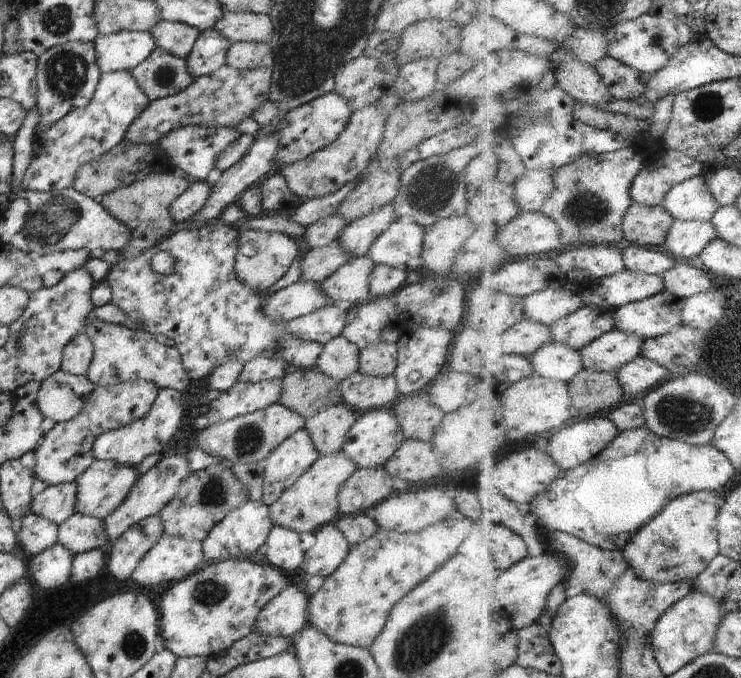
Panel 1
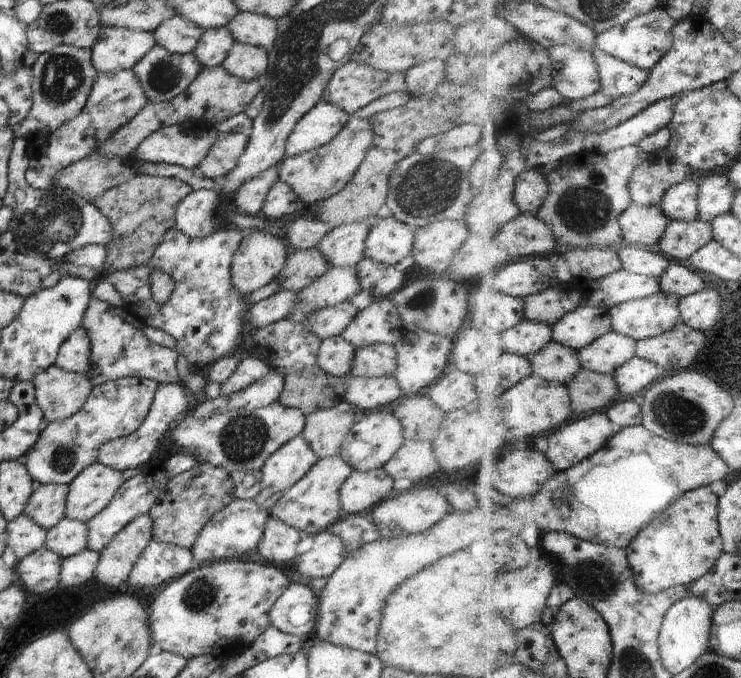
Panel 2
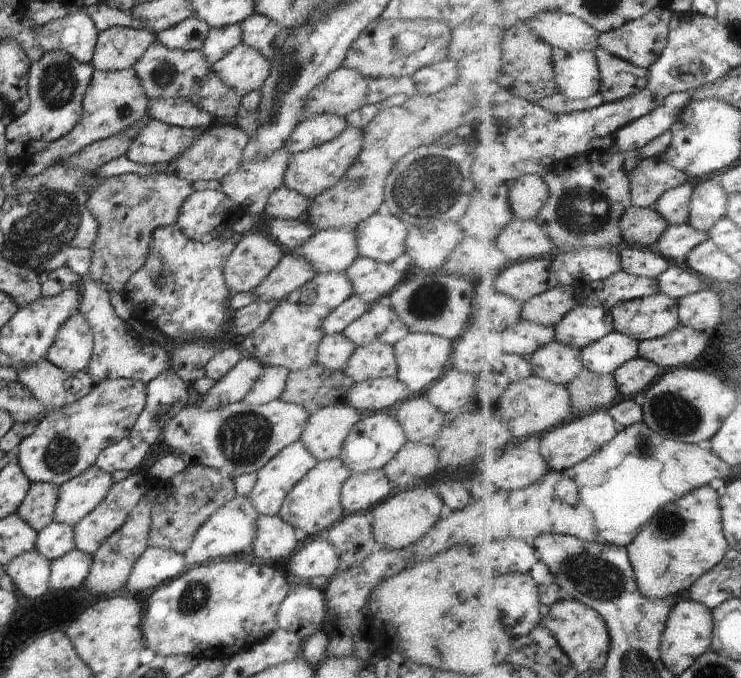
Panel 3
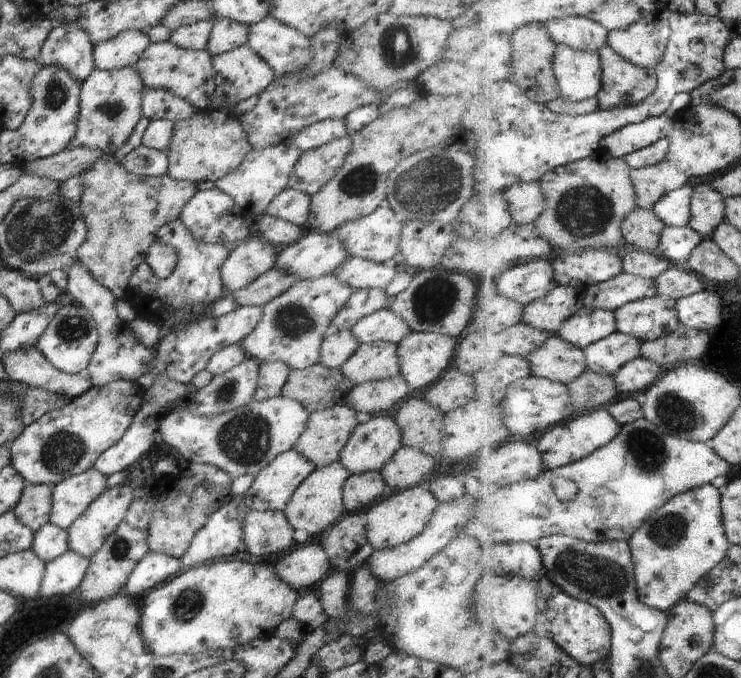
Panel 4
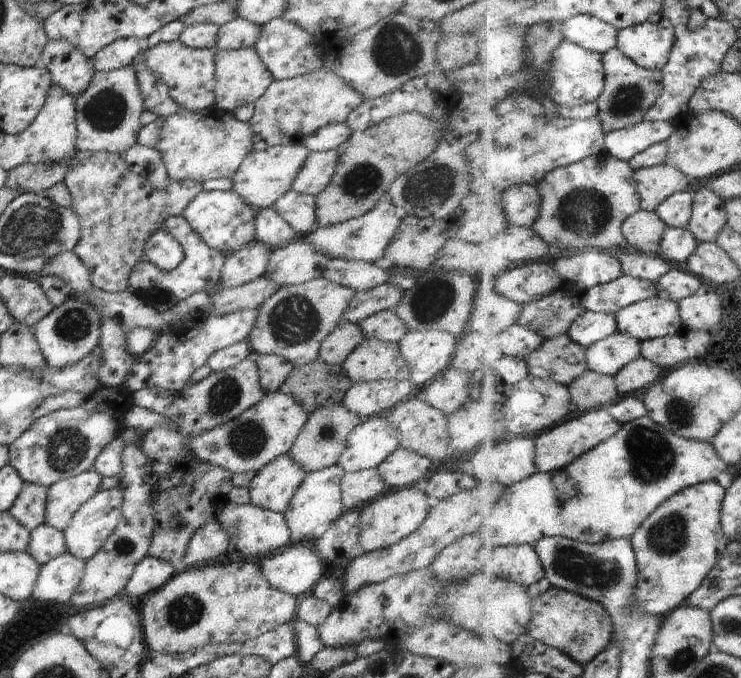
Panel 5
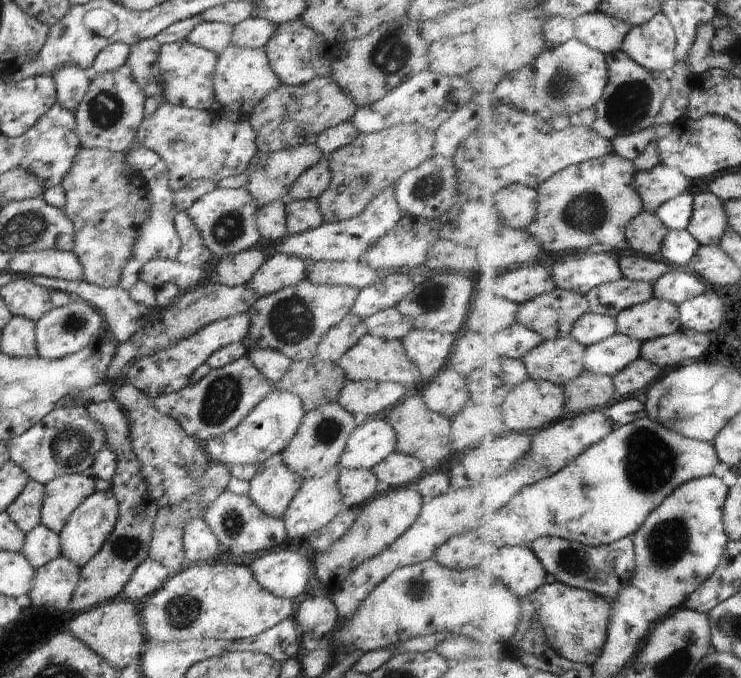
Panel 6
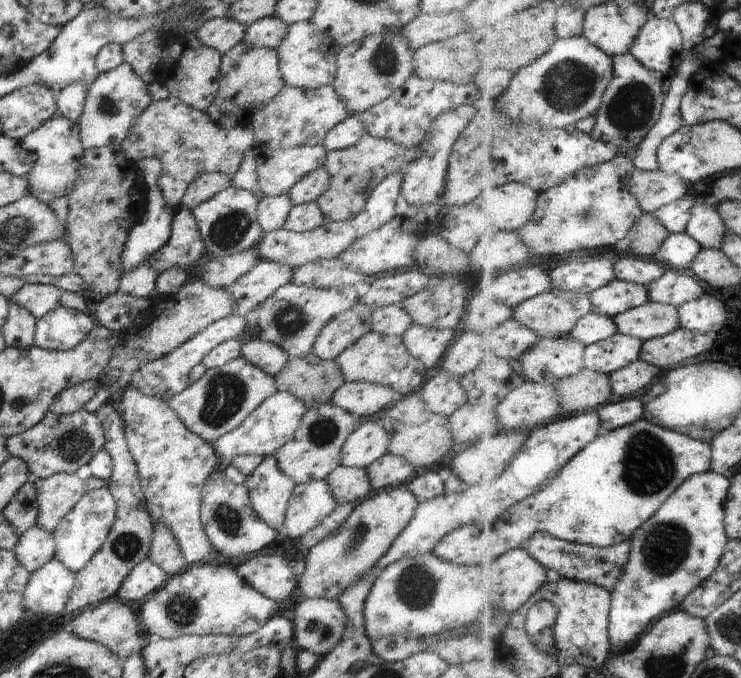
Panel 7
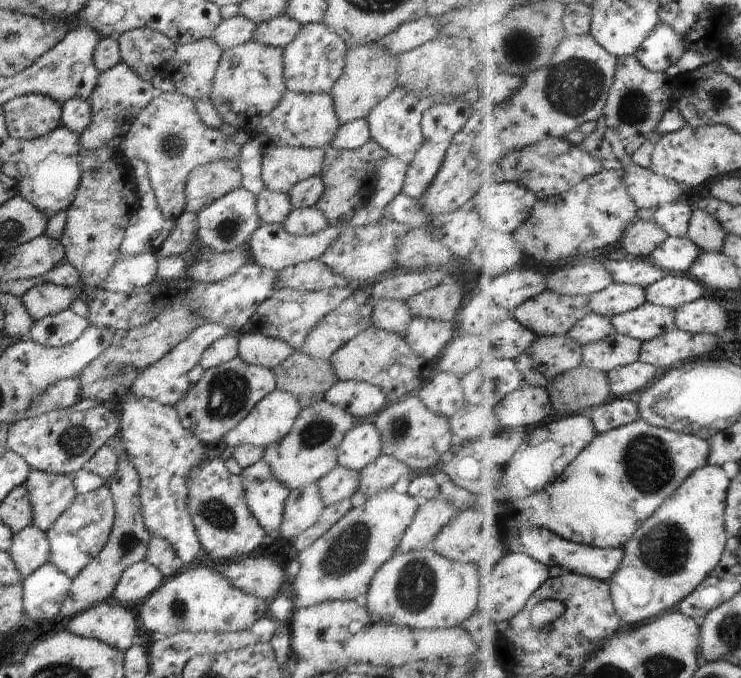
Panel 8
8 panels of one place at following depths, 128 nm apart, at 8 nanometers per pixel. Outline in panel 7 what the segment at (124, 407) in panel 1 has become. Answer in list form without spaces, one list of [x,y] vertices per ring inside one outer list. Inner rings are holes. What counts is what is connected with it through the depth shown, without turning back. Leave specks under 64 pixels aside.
[[[82,407],[76,412],[57,416],[48,410],[37,425],[8,437],[6,446],[10,455],[26,463],[33,478],[45,479],[58,473],[76,473],[80,466],[89,464],[105,442],[105,430],[100,420]]]

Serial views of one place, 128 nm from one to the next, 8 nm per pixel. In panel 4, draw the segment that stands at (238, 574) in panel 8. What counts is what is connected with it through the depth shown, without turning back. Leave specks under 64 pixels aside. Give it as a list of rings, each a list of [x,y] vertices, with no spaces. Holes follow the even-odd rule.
[[[307,542],[286,554],[272,569],[280,580],[300,593],[314,589],[319,581],[326,578],[330,565],[322,546]]]

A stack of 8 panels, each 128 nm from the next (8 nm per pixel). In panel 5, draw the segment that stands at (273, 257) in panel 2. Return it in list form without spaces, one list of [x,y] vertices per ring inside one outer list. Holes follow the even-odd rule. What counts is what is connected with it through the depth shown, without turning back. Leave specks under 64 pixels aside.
[[[258,240],[226,254],[220,287],[239,287],[262,277],[270,257],[271,249]]]

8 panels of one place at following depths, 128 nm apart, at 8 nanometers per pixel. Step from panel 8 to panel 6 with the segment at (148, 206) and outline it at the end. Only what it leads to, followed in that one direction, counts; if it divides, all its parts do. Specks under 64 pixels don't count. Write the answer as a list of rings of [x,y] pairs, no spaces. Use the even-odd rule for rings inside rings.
[[[138,147],[129,148],[126,151],[126,160],[128,164],[136,169],[140,176],[146,180],[148,186],[148,202],[150,203],[147,219],[139,226],[139,235],[134,241],[131,255],[128,262],[124,265],[119,287],[124,289],[130,288],[136,281],[140,279],[139,273],[142,266],[149,260],[160,257],[163,259],[175,259],[177,252],[180,250],[181,242],[177,235],[173,216],[176,212],[173,204],[173,192],[168,186],[168,169],[163,158],[160,158],[153,150]]]

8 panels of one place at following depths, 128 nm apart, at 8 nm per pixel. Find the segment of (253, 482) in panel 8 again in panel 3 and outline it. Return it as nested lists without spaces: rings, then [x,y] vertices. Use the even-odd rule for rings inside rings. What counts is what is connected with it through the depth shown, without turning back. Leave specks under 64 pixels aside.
[[[296,441],[283,448],[272,460],[256,471],[257,480],[247,496],[260,515],[278,515],[282,503],[291,488],[300,482],[316,466],[317,460],[309,450]]]

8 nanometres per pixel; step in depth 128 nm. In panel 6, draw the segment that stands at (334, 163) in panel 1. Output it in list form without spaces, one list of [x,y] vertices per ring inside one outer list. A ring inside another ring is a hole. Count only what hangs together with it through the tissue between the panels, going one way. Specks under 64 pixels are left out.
[[[322,158],[317,165],[303,172],[292,184],[288,200],[317,199],[331,183],[331,172],[327,159]]]

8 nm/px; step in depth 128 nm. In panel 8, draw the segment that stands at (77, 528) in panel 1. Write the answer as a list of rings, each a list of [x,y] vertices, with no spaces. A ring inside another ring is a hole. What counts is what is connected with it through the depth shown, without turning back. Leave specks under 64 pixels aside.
[[[33,524],[12,537],[9,555],[24,579],[48,563],[49,554],[50,547],[46,533]]]

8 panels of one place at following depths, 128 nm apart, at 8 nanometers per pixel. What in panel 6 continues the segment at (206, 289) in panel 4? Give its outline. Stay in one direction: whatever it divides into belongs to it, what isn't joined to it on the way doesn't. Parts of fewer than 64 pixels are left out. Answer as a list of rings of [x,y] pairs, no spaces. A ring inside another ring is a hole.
[[[177,211],[173,216],[173,223],[181,242],[180,250],[177,252],[175,259],[163,259],[156,257],[149,260],[142,266],[139,273],[140,279],[148,284],[151,284],[154,288],[158,288],[161,284],[174,283],[181,292],[188,289],[197,287],[200,284],[200,280],[206,278],[206,272],[204,272],[204,266],[208,266],[208,262],[214,264],[216,258],[213,252],[209,251],[209,248],[204,244],[200,231],[195,227],[195,224],[190,220],[186,211]]]

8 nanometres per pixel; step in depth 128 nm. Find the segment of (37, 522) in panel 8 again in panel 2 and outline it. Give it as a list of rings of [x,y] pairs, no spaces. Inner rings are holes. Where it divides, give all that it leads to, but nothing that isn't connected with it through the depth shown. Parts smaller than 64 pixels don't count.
[[[98,461],[88,465],[68,485],[64,516],[83,523],[88,522],[108,506],[123,482],[122,473],[113,468]]]

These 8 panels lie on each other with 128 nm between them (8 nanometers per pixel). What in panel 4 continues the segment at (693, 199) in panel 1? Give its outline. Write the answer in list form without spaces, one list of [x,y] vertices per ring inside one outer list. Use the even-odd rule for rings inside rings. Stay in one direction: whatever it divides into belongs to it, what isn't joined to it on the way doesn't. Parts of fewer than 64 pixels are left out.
[[[685,184],[681,189],[664,195],[654,209],[656,214],[667,224],[687,227],[692,220],[691,206],[695,187]]]

